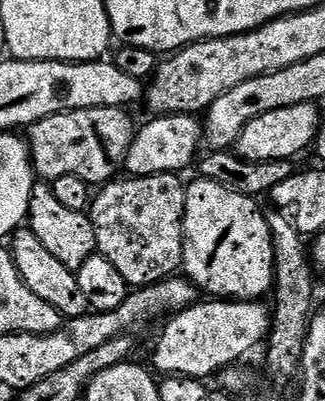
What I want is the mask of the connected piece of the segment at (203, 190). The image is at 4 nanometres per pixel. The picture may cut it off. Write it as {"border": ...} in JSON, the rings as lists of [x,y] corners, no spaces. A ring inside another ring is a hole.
{"border":[[[193,178],[193,183],[187,184],[184,196],[184,265],[183,274],[191,279],[193,284],[205,296],[220,299],[247,299],[260,301],[264,294],[273,290],[274,277],[274,245],[270,241],[270,229],[265,212],[255,198],[243,195],[237,191],[226,189],[209,179]]]}

